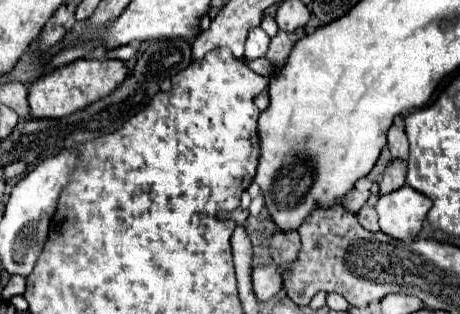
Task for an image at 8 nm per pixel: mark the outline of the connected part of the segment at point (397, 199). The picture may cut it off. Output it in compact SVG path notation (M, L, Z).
M403 186L395 194L381 196L375 204L381 230L399 240L411 240L419 234L429 208L431 200L421 192L415 192L411 186Z

